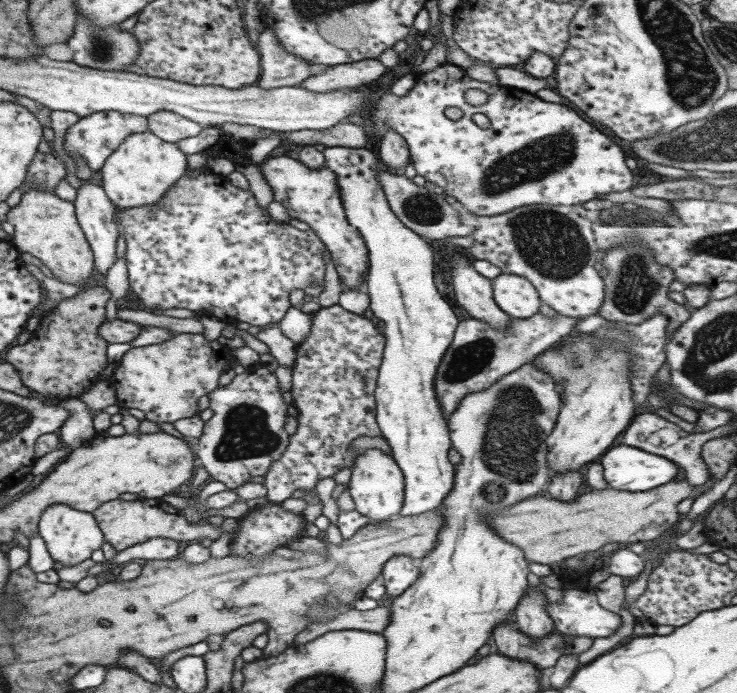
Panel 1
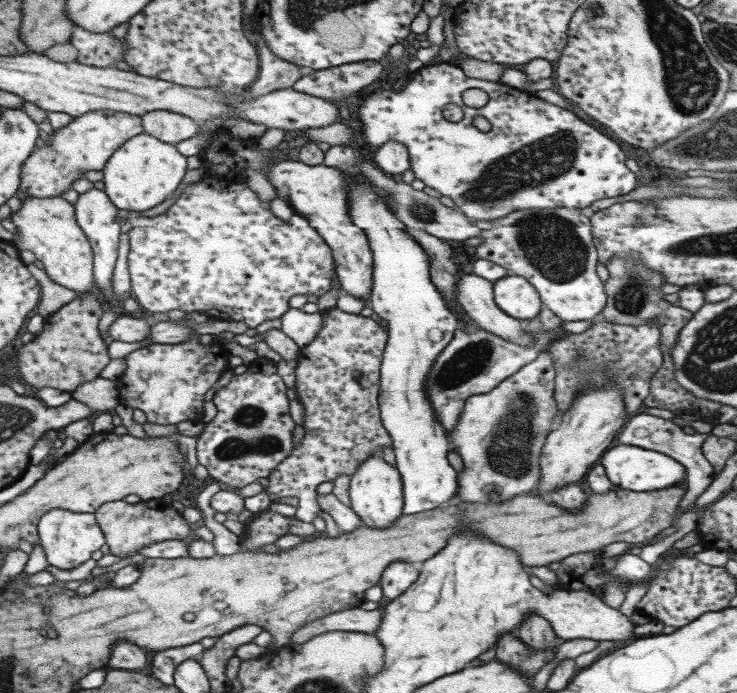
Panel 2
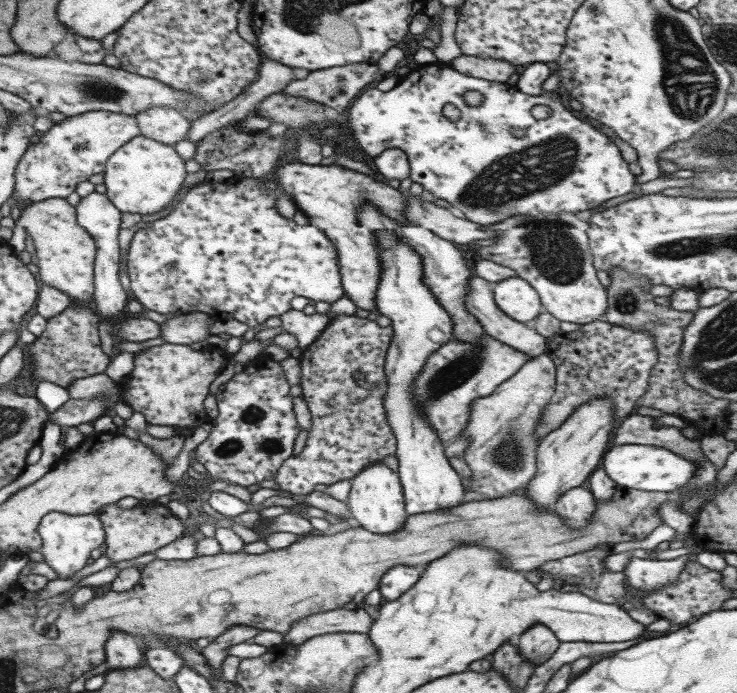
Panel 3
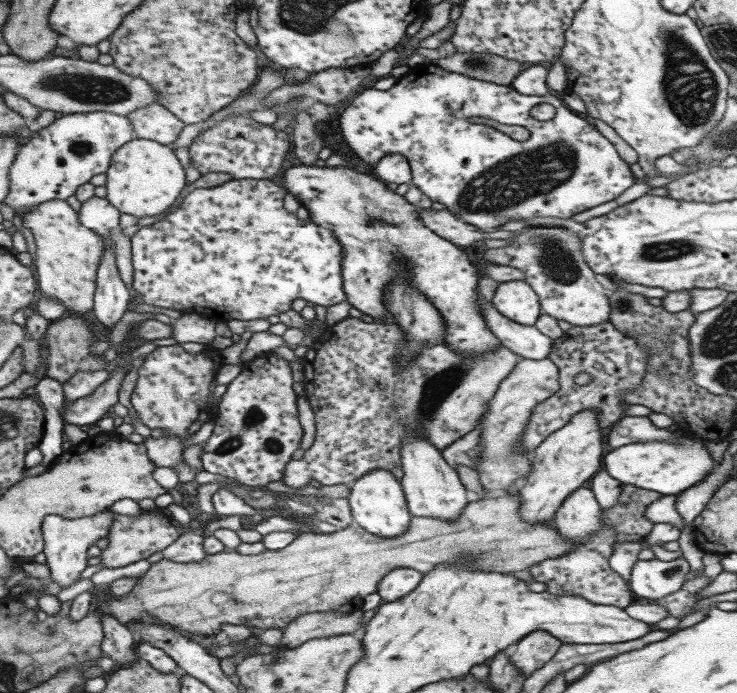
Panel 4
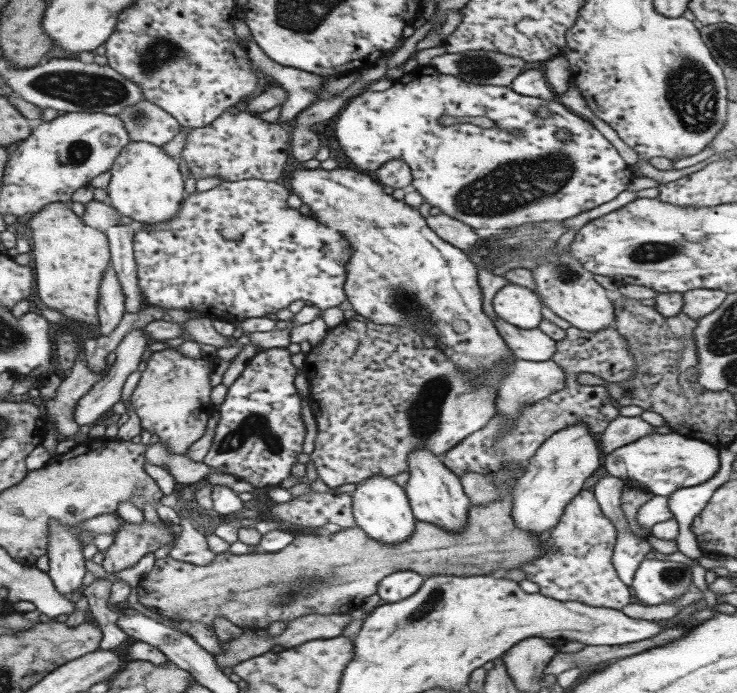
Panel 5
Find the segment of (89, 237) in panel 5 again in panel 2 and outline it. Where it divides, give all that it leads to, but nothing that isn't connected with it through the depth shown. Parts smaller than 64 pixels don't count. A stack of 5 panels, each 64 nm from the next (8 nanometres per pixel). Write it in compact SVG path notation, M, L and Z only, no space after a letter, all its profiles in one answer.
M60 196L42 199L21 197L21 201L21 208L9 216L17 231L14 235L17 250L32 252L33 256L41 262L43 274L51 282L73 290L77 296L95 291L91 245L75 221L73 206Z

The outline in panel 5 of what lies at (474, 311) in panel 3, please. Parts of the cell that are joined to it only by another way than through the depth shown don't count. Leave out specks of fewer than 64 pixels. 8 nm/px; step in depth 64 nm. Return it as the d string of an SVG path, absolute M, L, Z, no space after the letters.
M497 315L490 319L499 337L515 358L542 361L550 359L553 352L555 352L555 341L543 334L538 327L525 330L505 322Z

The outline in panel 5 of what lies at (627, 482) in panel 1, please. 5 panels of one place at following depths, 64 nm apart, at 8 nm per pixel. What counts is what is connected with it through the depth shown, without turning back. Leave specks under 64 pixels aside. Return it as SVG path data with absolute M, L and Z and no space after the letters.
M673 432L665 435L653 433L607 453L603 466L607 475L621 481L635 480L654 495L668 496L678 488L689 488L715 476L719 468L718 449Z

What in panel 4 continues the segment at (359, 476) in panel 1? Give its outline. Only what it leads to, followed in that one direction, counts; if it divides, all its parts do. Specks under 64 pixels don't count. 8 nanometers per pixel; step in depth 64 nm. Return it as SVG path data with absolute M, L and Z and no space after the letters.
M383 469L366 472L360 477L349 485L346 497L353 522L375 536L393 538L402 535L412 516L408 513L400 482L392 473Z

